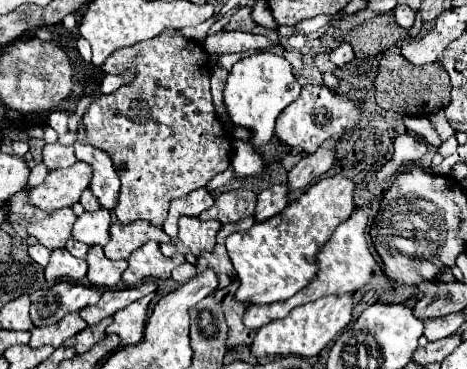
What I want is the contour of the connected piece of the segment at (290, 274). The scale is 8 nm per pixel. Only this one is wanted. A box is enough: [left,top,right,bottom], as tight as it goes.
[225,174,355,304]

